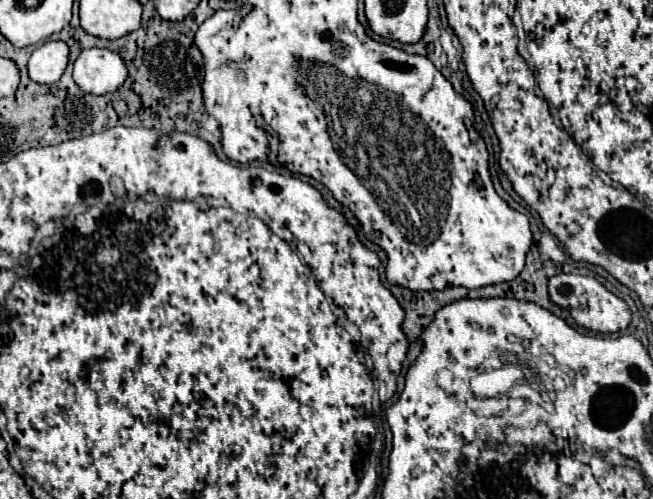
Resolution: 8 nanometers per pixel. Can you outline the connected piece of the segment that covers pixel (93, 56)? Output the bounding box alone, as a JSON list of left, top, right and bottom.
[74,49,128,95]

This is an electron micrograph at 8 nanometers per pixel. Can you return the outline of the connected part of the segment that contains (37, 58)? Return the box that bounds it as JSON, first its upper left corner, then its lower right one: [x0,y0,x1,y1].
[28,41,68,83]

